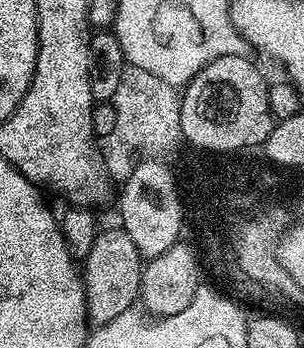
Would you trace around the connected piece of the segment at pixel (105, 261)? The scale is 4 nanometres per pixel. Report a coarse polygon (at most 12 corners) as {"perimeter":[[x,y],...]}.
{"perimeter":[[102,229],[81,272],[88,319],[108,324],[138,301],[143,257]]}

